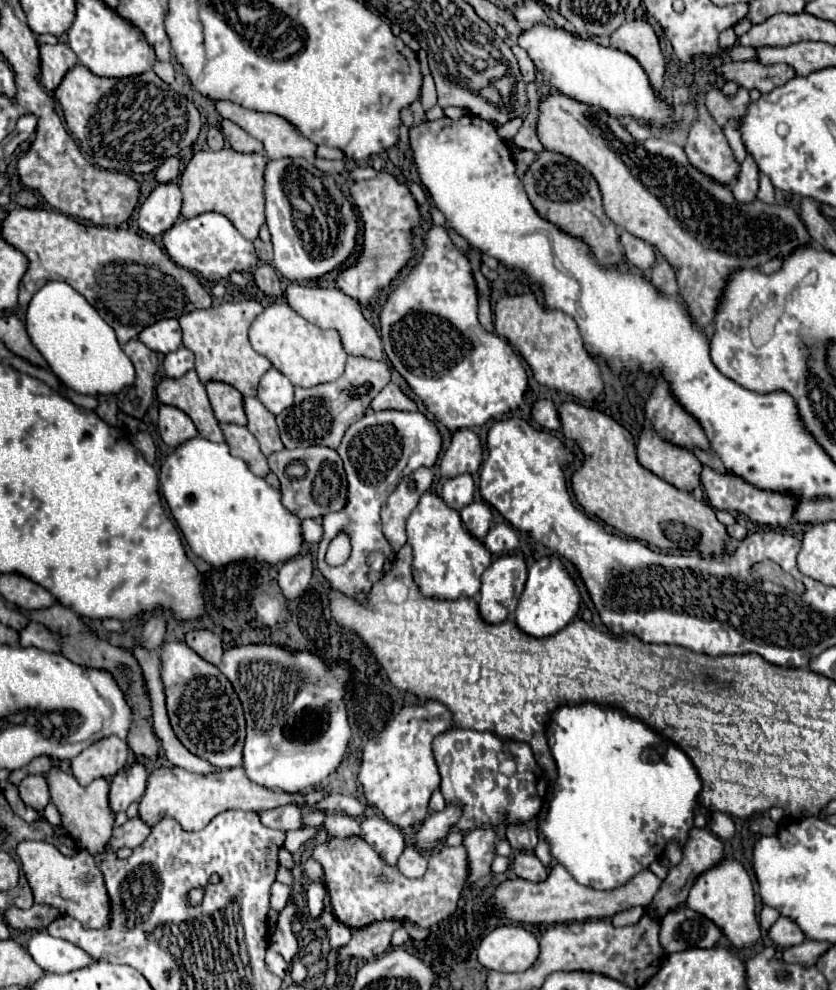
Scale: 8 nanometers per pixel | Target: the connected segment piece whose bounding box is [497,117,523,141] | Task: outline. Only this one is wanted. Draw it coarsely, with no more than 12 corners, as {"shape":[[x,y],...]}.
{"shape":[[516,117],[497,130],[502,140],[510,140],[522,126],[523,119]]}

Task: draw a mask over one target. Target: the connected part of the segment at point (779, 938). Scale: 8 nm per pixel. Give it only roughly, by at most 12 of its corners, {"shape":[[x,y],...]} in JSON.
{"shape":[[780,916],[768,930],[778,948],[804,942],[802,930],[790,918]]}

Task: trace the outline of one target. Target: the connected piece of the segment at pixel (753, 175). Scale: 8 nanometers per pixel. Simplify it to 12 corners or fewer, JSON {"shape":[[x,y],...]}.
{"shape":[[746,154],[732,186],[736,202],[752,202],[758,194],[758,166]]}

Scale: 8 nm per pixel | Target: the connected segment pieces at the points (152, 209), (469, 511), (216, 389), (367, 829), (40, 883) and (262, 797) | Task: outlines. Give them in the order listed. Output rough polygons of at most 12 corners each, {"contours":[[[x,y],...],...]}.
{"contours":[[[158,184],[140,206],[138,226],[160,236],[178,220],[178,184]],[[470,502],[460,518],[472,536],[484,538],[492,512],[486,502]],[[206,382],[218,422],[246,424],[242,394]],[[368,816],[360,834],[390,866],[406,848],[398,826]],[[48,842],[16,854],[36,904],[84,928],[112,922],[104,876],[86,850]],[[244,768],[150,772],[138,814],[188,832],[226,810],[318,804],[322,788],[274,792]]]}

